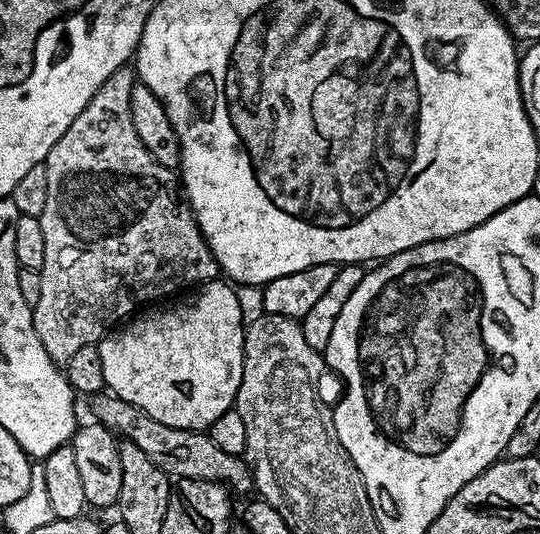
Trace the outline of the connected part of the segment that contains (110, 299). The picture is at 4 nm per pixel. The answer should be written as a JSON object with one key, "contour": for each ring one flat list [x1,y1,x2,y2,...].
{"contour":[[129,66,116,69,116,73,112,73,112,77,108,77,108,81,100,85,100,89,96,89,96,97,92,97,88,105,84,105,84,113,80,113,80,117,76,117,76,121,68,125,68,133,64,133,64,137,60,137,60,141,52,145,45,161,48,173,48,202,44,205,44,213,38,216,40,230,44,232,44,265,40,277,40,301,36,301,33,307,34,324,36,337,40,337,44,349,48,349,48,357,52,357,52,361,59,365,66,364,68,357,73,357,83,345,101,344,104,336,126,321,137,307,145,308,147,305,169,300,187,289,194,289,203,283,217,280,215,278,219,278,220,275,218,262,214,260,212,249,206,243,201,229,198,228,198,222,194,220,189,206,180,198,180,187,176,182,175,172,169,167,160,165,156,157,148,153,148,149,144,147,144,141,140,141,140,136,132,125,132,89,135,82,135,72]]}

